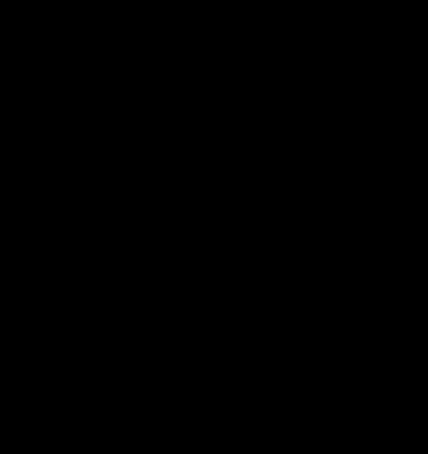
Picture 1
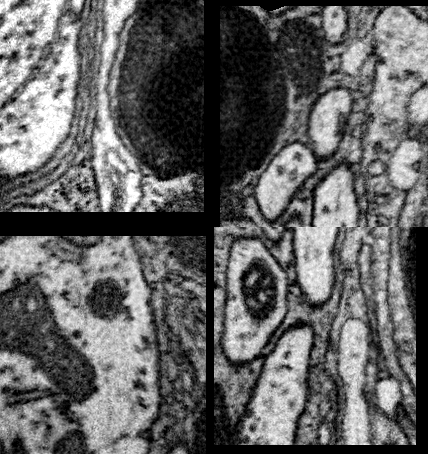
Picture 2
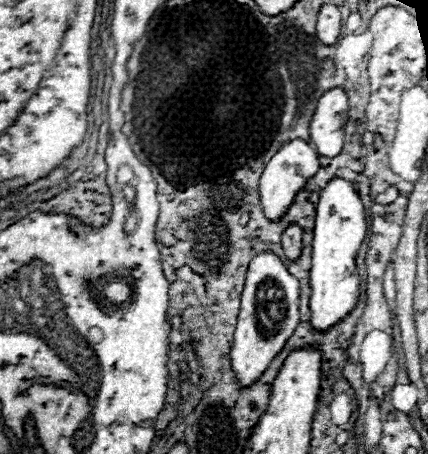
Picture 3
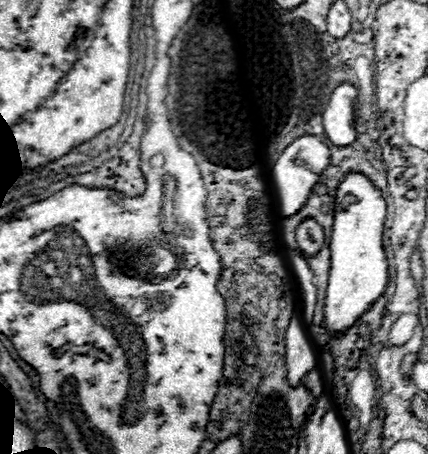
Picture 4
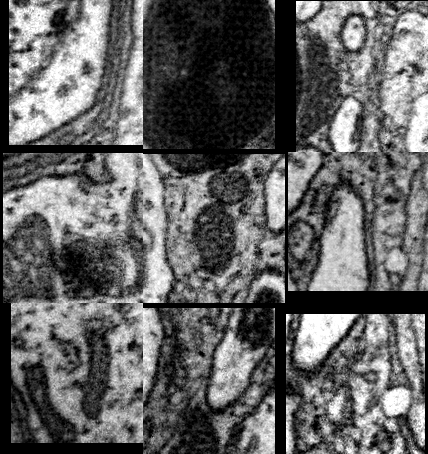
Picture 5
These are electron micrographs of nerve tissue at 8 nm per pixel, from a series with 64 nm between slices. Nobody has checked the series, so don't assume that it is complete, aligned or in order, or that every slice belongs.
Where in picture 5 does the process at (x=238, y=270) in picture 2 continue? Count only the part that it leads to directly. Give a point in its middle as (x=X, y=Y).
(x=255, y=321)

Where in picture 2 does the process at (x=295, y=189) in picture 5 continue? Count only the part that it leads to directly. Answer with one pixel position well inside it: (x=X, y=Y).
(x=292, y=166)

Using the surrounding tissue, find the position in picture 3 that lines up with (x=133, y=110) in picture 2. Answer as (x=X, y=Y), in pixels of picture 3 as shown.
(x=144, y=126)

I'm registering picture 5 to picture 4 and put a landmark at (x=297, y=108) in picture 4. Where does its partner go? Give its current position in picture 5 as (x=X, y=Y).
(x=302, y=110)

